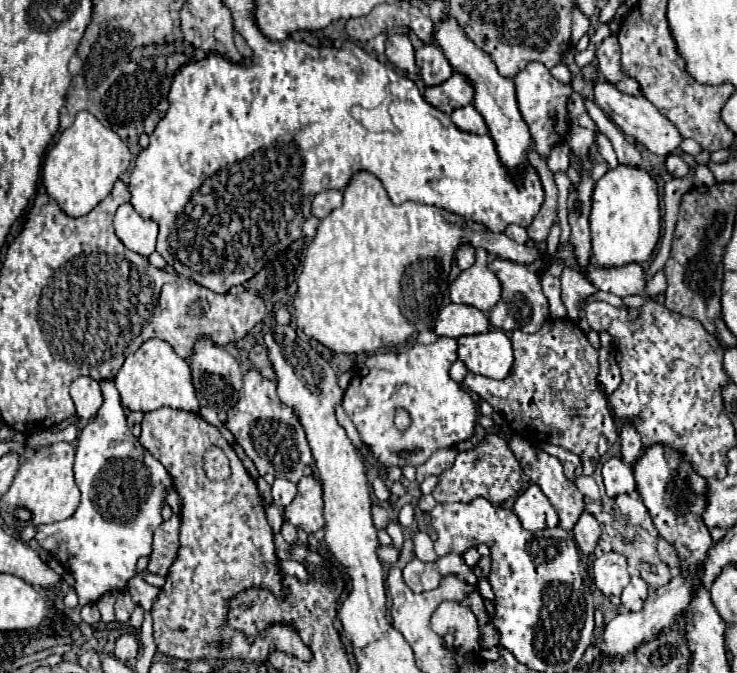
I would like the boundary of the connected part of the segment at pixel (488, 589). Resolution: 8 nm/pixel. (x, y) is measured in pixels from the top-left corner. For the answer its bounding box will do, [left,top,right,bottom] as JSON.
[473,565,494,605]

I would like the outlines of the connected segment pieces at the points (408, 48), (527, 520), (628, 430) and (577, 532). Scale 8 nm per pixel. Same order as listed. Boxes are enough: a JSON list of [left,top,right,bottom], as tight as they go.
[[386,34,418,72],[514,484,558,532],[620,424,644,466],[574,512,602,556]]

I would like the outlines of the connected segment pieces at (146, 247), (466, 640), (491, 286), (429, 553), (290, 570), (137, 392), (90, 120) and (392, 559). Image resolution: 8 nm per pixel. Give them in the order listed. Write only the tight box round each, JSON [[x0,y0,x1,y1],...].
[[114,204,158,256],[430,602,480,656],[450,248,500,312],[412,530,438,562],[280,560,310,582],[114,338,198,414],[42,112,130,218],[377,546,400,564]]

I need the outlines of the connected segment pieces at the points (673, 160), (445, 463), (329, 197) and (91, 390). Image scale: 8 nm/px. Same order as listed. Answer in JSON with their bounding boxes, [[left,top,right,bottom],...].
[[666,154,688,178],[416,448,458,482],[312,190,342,218],[70,376,102,420]]

